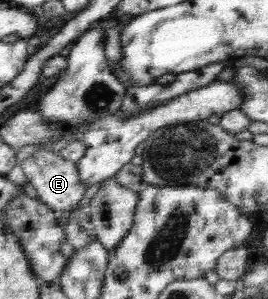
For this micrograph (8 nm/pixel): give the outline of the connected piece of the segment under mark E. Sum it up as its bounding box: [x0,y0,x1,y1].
[21,150,88,214]

